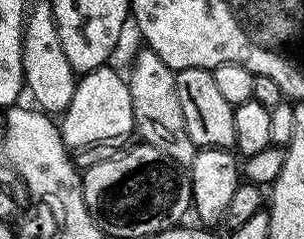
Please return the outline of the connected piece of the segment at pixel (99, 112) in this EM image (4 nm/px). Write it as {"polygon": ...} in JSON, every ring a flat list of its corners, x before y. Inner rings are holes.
{"polygon":[[113,66,96,68,84,73,75,86,75,94,59,120,61,137,70,150,86,148,104,140,121,140,134,131,133,107,126,77]]}

